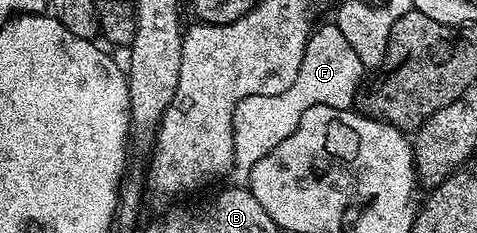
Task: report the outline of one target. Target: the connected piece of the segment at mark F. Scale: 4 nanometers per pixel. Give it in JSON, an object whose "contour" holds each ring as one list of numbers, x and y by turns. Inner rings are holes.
{"contour":[[327,22,321,28,319,25,308,38,298,78,294,78,294,86,290,86,290,90,276,90,267,96,248,96,244,103,236,105,235,175,247,178,254,170,258,158,274,150,278,142,286,142,286,138,294,134,298,122,302,122,302,114,310,106,338,102,339,107,351,109,357,103,358,93,365,79,364,74,366,67,336,25,332,22]]}

